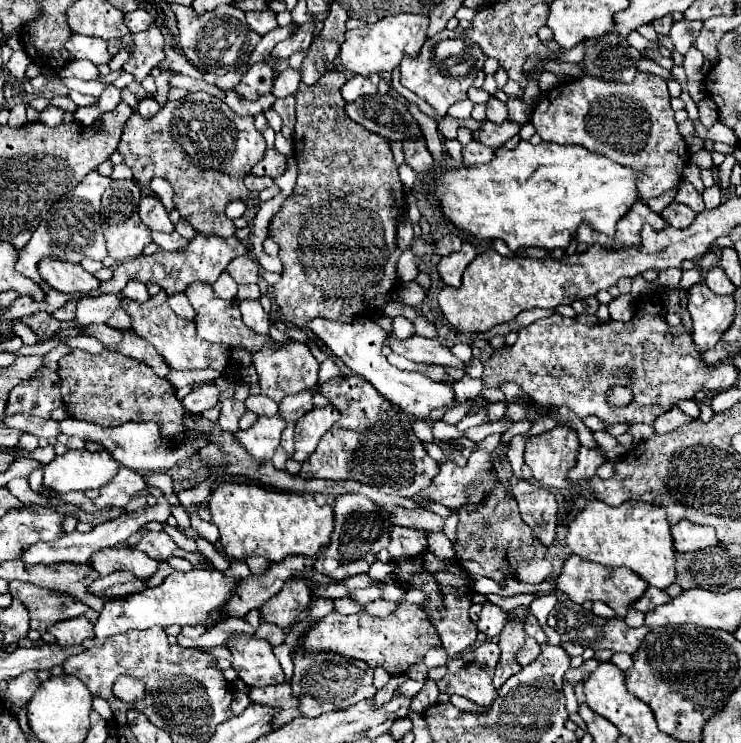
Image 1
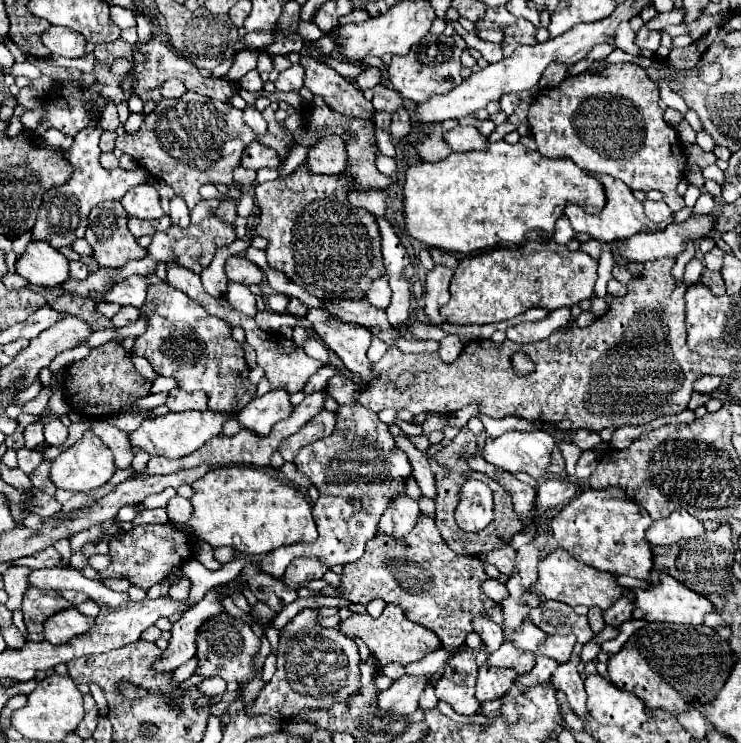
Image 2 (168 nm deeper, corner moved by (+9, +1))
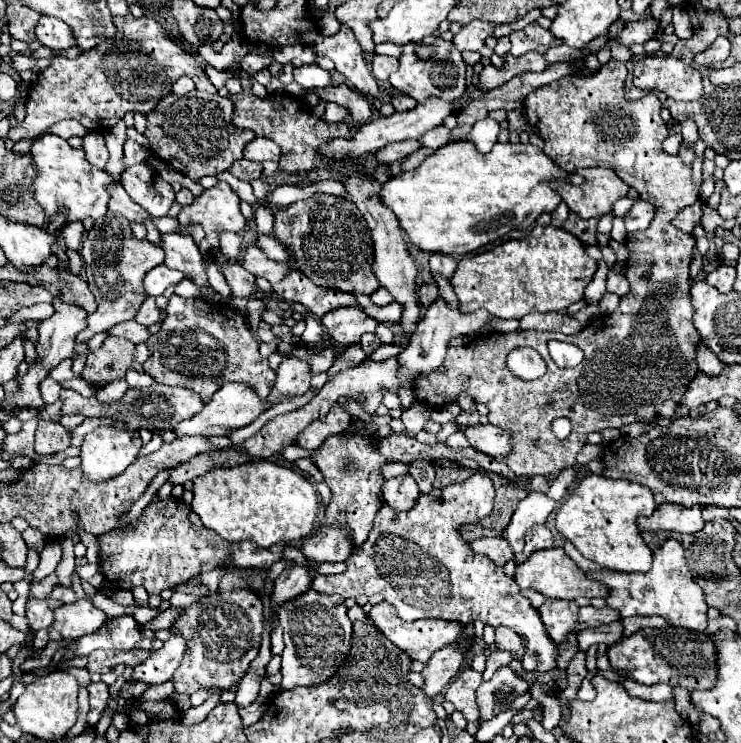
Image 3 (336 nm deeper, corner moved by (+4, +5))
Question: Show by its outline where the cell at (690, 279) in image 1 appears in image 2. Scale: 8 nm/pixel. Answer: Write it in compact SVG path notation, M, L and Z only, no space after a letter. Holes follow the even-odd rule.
M693 258L686 265L683 275L683 281L688 285L699 282L703 269L704 266L702 265L702 263L698 259Z

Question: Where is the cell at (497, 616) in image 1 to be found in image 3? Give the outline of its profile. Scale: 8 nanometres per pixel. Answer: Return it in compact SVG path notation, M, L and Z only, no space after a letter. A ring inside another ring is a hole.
M503 626L495 628L495 646L497 650L513 652L517 660L521 660L523 656L523 640L509 628L503 628Z

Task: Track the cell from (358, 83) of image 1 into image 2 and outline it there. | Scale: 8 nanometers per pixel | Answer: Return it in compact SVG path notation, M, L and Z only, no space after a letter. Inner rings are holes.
M366 68L360 72L360 76L356 78L356 86L360 90L368 90L368 88L374 88L382 82L382 72L380 68Z

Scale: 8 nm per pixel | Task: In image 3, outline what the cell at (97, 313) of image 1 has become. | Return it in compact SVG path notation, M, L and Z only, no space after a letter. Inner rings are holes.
M159 264L159 266L155 266L153 270L149 270L149 272L145 274L143 286L145 286L145 290L147 290L147 296L155 298L155 296L163 294L163 290L165 290L167 286L179 284L179 280L181 280L183 276L185 276L185 274L179 274L179 270L171 270L171 268L167 268L165 264Z

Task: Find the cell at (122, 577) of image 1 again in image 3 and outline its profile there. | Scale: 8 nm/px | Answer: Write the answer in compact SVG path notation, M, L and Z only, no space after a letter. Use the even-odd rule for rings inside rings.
M55 586L51 592L51 598L57 598L61 602L75 602L77 600L73 588L65 588L65 586Z

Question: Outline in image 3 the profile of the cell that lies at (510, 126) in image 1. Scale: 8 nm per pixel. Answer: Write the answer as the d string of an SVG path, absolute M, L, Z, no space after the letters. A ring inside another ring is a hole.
M439 126L439 128L435 128L435 130L429 130L429 132L423 134L419 140L423 142L423 146L433 148L433 150L443 148L443 146L447 146L447 144L451 144L451 142L459 142L459 140L451 140L451 130L449 130L447 126Z

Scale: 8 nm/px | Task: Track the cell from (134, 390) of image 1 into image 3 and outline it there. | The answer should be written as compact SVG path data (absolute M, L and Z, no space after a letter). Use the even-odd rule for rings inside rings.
M111 336L101 344L101 348L97 352L87 356L87 362L85 362L85 368L81 372L81 378L87 384L91 384L93 388L103 388L103 386L107 386L107 384L111 384L115 380L121 380L121 378L125 378L125 372L133 364L133 354L135 354L135 344L133 342L129 342L127 338L113 338Z

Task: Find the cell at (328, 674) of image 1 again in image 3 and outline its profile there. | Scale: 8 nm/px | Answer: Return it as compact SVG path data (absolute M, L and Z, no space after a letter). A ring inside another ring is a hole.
M307 590L303 596L285 602L279 610L279 624L283 626L285 650L281 654L281 684L275 686L275 694L279 690L293 690L295 686L317 686L319 682L327 682L333 678L347 660L351 650L353 624L347 618L345 600L339 596L321 596L313 590Z

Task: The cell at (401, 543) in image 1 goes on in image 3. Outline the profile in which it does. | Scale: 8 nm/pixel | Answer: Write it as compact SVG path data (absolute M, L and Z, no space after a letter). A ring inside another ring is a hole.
M409 474L389 478L383 484L383 498L385 498L387 506L391 506L393 510L399 510L399 512L411 510L419 498L417 482Z

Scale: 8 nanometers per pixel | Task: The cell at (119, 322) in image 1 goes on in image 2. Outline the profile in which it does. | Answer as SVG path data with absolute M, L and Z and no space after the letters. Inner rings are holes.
M122 306L114 316L112 316L112 324L116 328L122 328L122 326L128 326L128 324L134 324L136 320L140 318L140 310L134 308L134 306Z

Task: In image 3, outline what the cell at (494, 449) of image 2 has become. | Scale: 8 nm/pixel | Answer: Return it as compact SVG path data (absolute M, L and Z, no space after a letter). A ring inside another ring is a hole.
M475 424L475 426L459 426L459 430L467 436L469 444L493 458L507 458L511 454L511 432L501 430L491 424Z

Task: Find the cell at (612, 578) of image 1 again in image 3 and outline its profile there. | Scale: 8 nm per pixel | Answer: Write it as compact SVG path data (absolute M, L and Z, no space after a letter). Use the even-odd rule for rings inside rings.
M549 548L549 550L537 550L527 558L527 562L519 564L515 570L517 576L515 582L519 588L533 588L541 592L547 598L563 598L563 600L575 600L579 596L587 598L607 598L609 590L607 586L601 586L599 582L591 580L567 554L563 548Z

